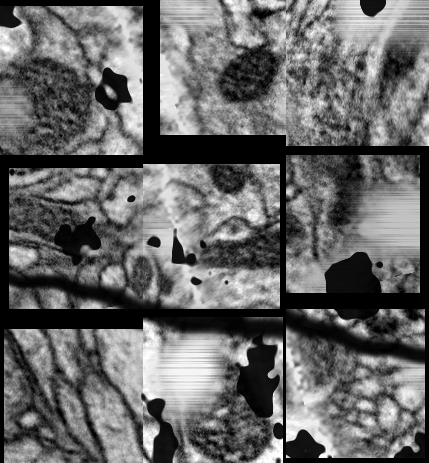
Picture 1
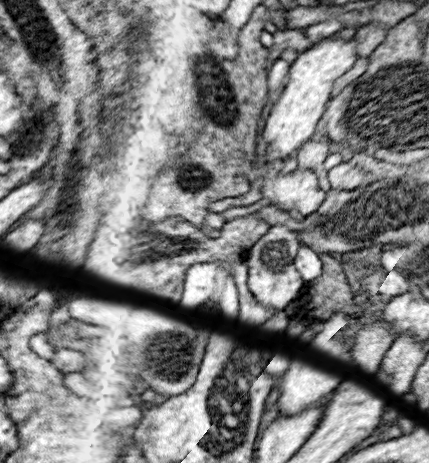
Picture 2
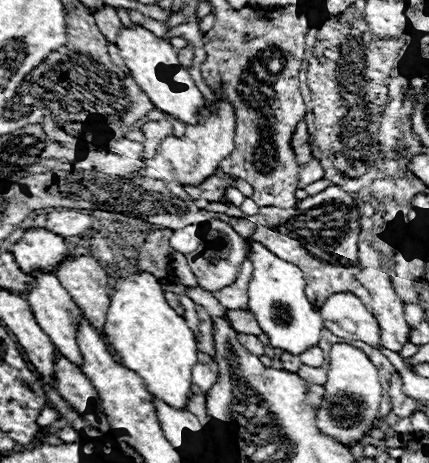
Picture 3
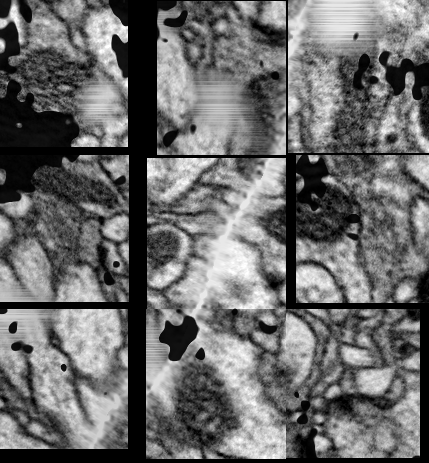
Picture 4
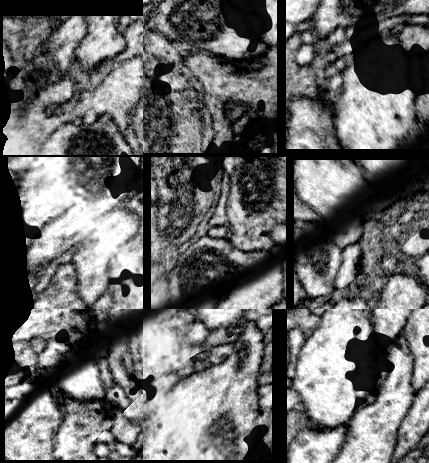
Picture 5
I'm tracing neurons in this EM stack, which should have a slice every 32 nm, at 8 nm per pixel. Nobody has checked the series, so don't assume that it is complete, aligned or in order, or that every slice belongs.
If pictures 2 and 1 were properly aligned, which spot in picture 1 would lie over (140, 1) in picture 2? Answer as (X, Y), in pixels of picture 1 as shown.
(327, 32)

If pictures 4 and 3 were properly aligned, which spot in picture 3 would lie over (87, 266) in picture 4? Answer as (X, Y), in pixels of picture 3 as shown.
(149, 273)

